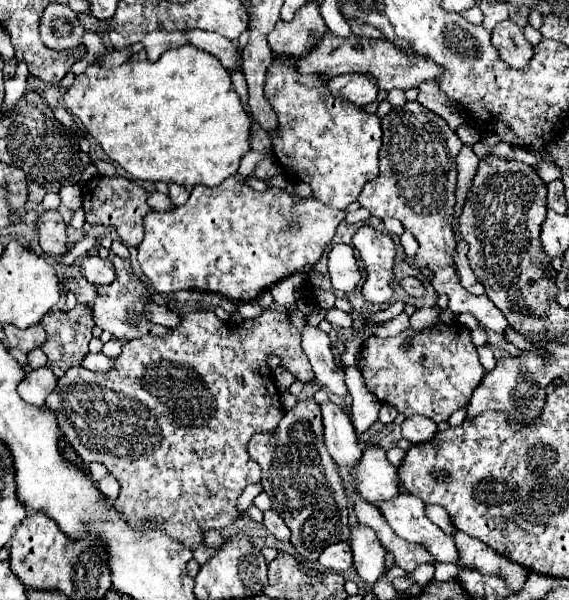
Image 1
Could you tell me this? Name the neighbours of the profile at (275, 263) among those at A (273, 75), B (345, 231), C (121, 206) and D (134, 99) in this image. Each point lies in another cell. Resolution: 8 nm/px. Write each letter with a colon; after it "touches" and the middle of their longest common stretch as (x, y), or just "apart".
A: touches (325, 204)
B: touches (335, 232)
C: touches (144, 227)
D: touches (224, 179)

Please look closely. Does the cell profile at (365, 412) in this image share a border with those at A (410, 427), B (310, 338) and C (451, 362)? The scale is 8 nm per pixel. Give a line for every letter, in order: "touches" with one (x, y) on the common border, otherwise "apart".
A: apart
B: touches (345, 381)
C: touches (367, 385)

